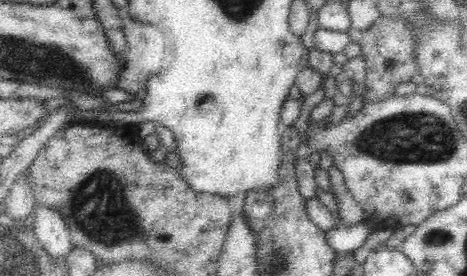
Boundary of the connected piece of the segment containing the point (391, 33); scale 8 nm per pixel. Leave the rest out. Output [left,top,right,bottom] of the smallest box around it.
[346,16,419,104]

